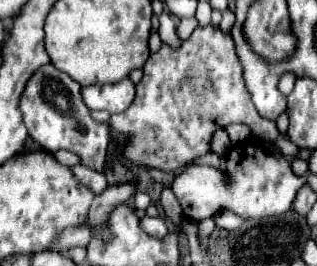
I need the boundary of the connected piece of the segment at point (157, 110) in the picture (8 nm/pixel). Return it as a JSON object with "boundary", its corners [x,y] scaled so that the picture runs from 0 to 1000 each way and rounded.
{"boundary":[[[666,86],[640,109],[628,102],[565,192],[508,169],[451,252],[451,297],[432,312],[432,357],[413,402],[344,447],[344,470],[363,492],[407,500],[413,515],[394,590],[426,620],[546,643],[577,628],[577,613],[647,583],[659,568],[666,500],[716,462],[773,462],[817,523],[880,545],[893,583],[931,583],[931,545],[880,500],[868,455],[830,447],[811,425],[785,342],[773,342],[760,274],[767,259],[741,207],[729,132],[697,124],[697,109]]]}

